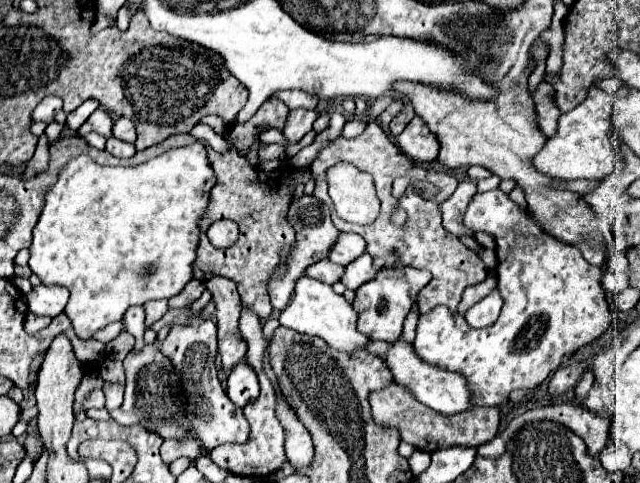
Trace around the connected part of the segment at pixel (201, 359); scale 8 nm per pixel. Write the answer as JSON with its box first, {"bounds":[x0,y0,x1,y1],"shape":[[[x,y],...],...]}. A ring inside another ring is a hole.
{"bounds":[163,319,249,453],"shape":[[[207,319],[197,327],[195,325],[187,325],[187,327],[175,325],[171,333],[167,335],[167,339],[163,341],[163,355],[171,359],[171,365],[181,377],[181,387],[187,395],[187,411],[189,411],[187,421],[191,423],[191,431],[195,433],[195,437],[203,443],[203,451],[211,453],[213,447],[223,445],[223,443],[247,443],[249,439],[247,419],[243,417],[243,411],[231,403],[231,399],[225,395],[223,385],[217,379],[215,319]],[[193,347],[197,347],[195,355],[189,355]]]}

